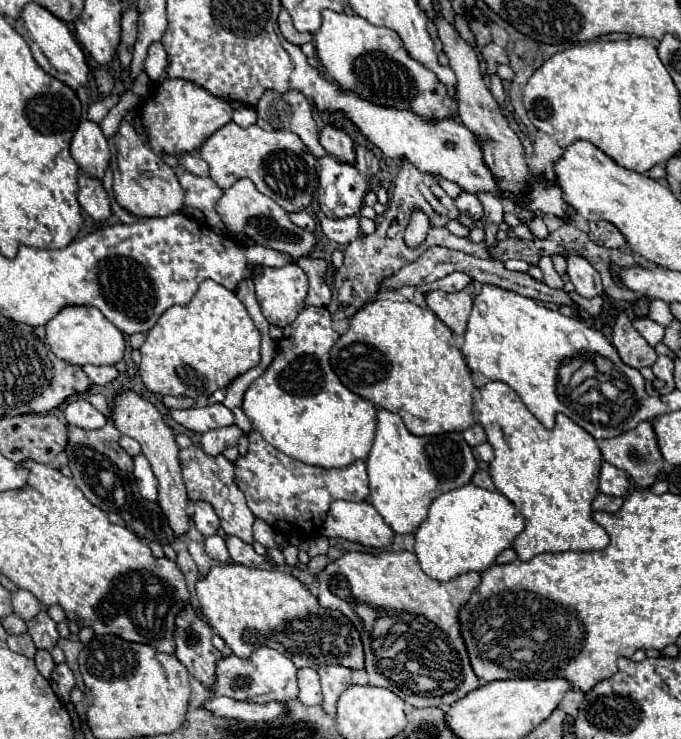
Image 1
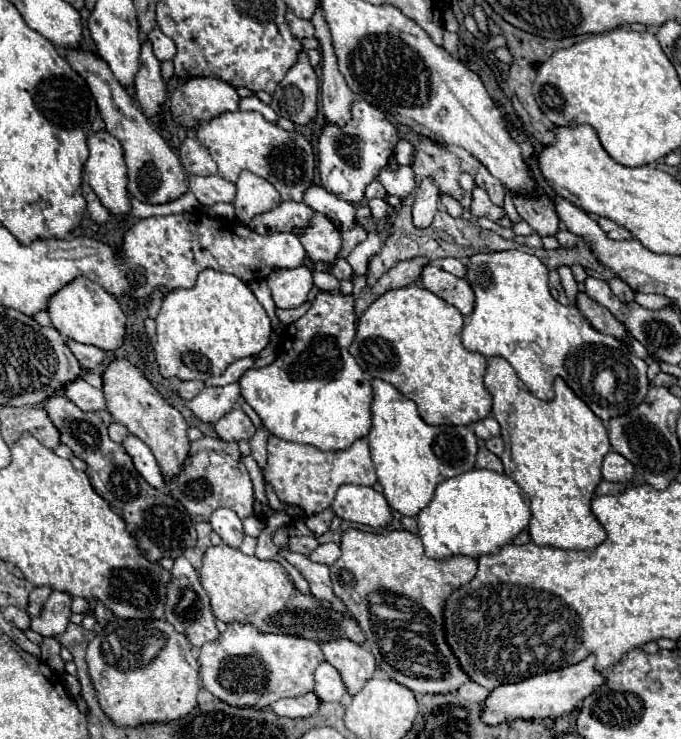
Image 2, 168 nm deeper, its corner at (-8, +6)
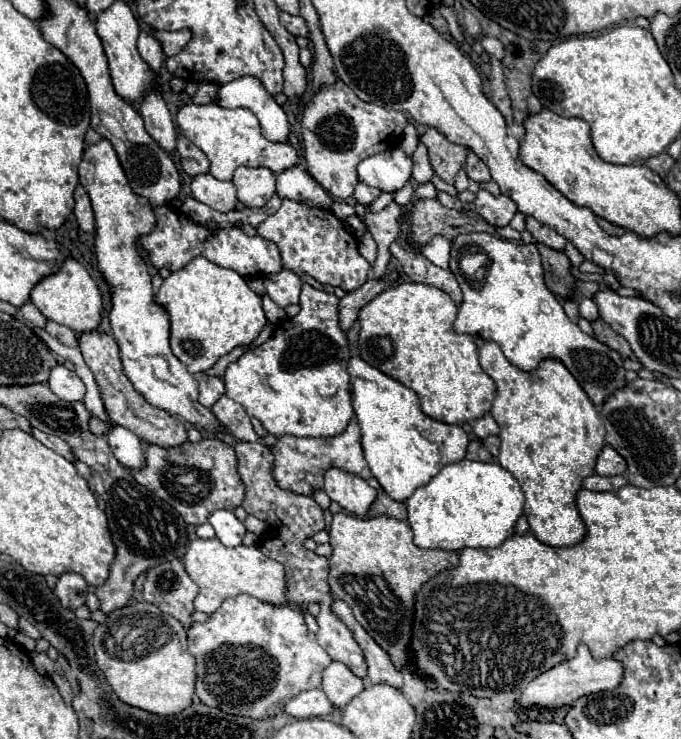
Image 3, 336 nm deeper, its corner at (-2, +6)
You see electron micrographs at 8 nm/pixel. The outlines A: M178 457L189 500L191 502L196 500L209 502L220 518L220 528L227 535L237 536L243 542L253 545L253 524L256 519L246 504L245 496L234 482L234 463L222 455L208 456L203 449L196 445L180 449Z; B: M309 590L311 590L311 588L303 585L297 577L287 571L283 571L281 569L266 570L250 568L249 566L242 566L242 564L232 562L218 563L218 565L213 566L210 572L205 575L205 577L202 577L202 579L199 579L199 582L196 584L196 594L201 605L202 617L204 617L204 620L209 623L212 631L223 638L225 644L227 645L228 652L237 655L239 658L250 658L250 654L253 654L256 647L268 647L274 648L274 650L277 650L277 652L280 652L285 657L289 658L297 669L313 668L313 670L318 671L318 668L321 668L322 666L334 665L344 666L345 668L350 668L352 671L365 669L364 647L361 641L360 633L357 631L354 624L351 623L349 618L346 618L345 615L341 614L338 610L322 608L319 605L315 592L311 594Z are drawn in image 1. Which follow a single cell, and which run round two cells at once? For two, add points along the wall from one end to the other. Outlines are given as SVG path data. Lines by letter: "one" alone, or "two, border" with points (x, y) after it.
A: one
B: one

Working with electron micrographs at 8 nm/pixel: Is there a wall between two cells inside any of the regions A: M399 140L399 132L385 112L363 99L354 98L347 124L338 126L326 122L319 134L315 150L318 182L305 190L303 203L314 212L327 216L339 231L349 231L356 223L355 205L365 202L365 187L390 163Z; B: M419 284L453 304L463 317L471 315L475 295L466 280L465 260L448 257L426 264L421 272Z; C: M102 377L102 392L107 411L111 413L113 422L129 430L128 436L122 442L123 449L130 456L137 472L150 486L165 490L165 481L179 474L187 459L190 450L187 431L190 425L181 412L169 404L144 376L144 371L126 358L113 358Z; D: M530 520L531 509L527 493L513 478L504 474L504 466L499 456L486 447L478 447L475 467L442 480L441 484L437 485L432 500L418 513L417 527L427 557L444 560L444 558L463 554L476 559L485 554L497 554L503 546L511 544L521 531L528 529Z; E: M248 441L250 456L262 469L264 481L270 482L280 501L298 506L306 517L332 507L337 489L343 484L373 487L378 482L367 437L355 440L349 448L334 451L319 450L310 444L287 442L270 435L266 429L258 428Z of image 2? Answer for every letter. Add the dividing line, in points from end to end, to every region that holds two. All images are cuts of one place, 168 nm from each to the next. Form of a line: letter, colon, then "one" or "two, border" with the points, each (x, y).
A: two, border (318, 183), (342, 199), (355, 204)
B: two, border (437, 262), (450, 273), (465, 278)
C: two, border (129, 433), (136, 435), (150, 449), (165, 480)
D: two, border (475, 467), (493, 469), (503, 473)
E: two, border (269, 434), (266, 440), (267, 465), (262, 469)

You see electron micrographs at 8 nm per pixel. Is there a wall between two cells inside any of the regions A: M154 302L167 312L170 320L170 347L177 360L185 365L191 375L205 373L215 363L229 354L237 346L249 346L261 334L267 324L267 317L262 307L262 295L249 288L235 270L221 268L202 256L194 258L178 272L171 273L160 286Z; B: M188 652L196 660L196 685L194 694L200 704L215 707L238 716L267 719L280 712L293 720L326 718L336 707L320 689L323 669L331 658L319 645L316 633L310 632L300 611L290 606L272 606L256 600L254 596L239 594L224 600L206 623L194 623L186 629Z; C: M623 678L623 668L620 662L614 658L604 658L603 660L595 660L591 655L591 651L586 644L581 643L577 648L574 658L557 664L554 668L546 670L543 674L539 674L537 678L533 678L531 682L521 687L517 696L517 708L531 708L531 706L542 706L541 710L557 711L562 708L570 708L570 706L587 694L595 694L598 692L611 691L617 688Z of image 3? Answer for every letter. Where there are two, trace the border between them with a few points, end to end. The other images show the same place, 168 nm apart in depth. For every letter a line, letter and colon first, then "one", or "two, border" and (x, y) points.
A: one
B: two, border (319, 688), (311, 688), (294, 695), (281, 707), (282, 711)
C: one

